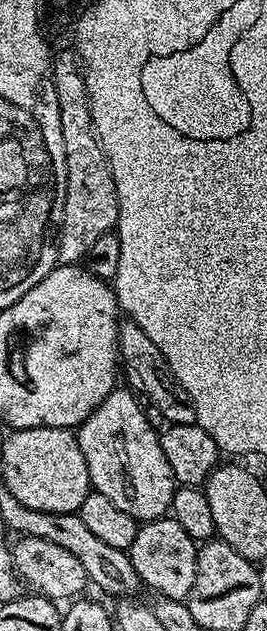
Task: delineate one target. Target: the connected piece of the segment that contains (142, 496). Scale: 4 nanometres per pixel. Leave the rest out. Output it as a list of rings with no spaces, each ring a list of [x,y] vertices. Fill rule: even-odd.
[[[114,387],[79,426],[76,435],[79,451],[83,451],[83,459],[87,459],[90,486],[96,493],[107,495],[119,511],[127,511],[138,523],[154,521],[169,513],[179,486],[167,463],[167,455],[163,455],[158,430],[147,423],[143,404],[134,390]]]

